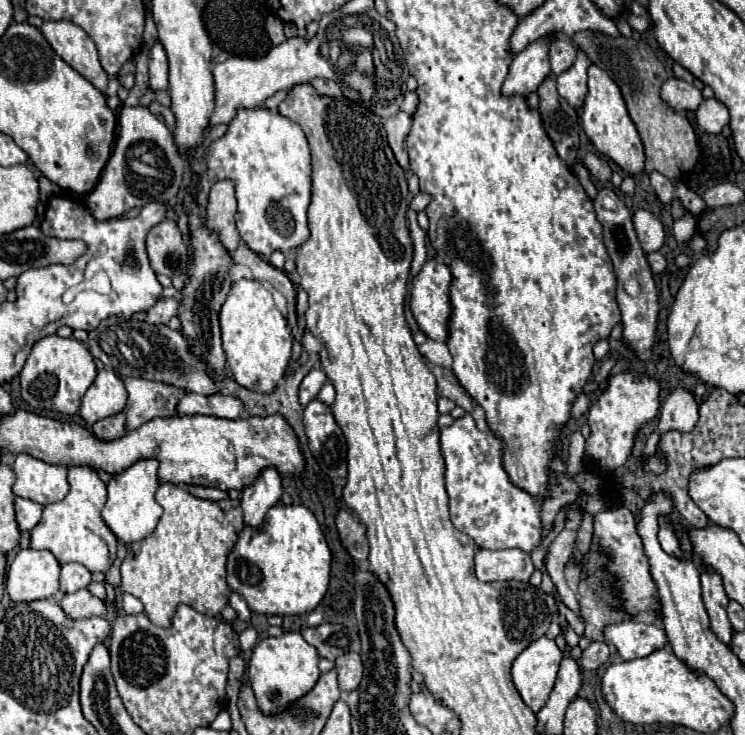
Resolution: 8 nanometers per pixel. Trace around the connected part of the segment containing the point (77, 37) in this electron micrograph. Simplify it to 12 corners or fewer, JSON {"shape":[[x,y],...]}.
{"shape":[[45,21],[41,33],[101,93],[107,73],[95,43],[71,21]]}

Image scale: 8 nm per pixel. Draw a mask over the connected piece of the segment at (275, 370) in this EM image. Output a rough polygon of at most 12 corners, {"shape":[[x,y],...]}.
{"shape":[[233,283],[219,325],[233,379],[271,393],[293,343],[271,291]]}

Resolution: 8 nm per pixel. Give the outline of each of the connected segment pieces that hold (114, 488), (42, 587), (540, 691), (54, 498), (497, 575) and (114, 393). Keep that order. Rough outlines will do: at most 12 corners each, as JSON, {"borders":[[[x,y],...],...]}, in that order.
{"borders":[[[143,459],[107,485],[105,525],[125,547],[163,513],[159,461]],[[19,551],[7,571],[13,603],[59,591],[49,551]],[[539,637],[513,663],[513,683],[537,713],[561,663],[553,639]],[[27,453],[13,463],[13,493],[57,503],[69,491],[67,469]],[[479,549],[479,581],[529,581],[535,571],[521,549]],[[99,371],[81,399],[87,425],[117,415],[127,403],[123,381]]]}

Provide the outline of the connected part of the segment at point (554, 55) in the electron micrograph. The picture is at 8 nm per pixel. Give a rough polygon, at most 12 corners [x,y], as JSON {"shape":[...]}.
{"shape":[[559,37],[551,49],[551,71],[567,71],[575,63],[577,49],[567,37]]}

